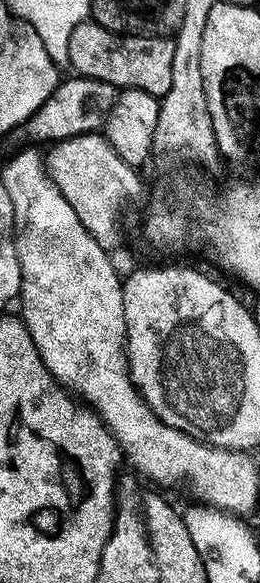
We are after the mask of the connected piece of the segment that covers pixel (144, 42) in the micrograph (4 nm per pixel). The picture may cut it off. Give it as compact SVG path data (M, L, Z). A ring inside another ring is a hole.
M87 18L82 21L80 26L76 26L76 30L72 30L72 38L68 42L68 54L70 55L68 64L69 67L74 67L73 71L79 76L87 76L88 78L96 78L100 82L108 82L113 88L135 88L136 90L144 90L148 94L157 96L159 98L168 94L168 90L172 90L172 56L174 54L174 41L166 34L123 34L120 32L113 32L104 26L100 25L93 18Z

